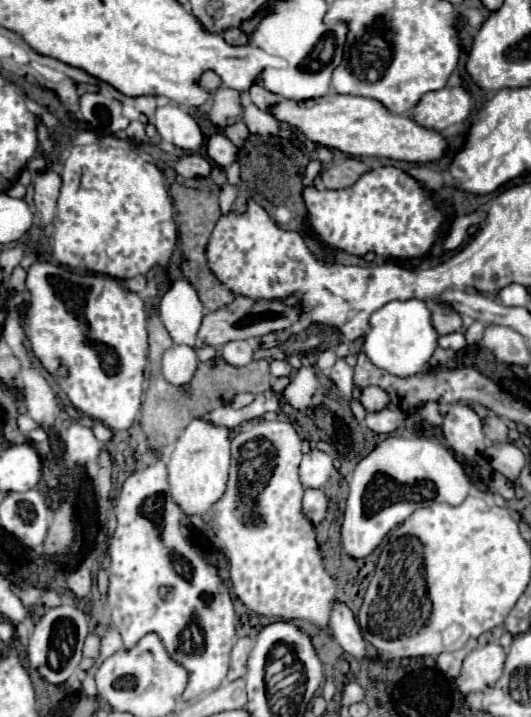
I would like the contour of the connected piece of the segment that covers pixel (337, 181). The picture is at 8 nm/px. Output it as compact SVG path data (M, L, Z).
M346 159L322 171L322 183L328 189L346 189L352 187L362 173L368 171L368 165L360 159Z

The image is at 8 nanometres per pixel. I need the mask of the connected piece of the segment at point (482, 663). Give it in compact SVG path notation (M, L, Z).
M498 643L474 649L462 663L462 671L456 677L456 685L462 695L478 693L492 687L504 669L506 653Z

